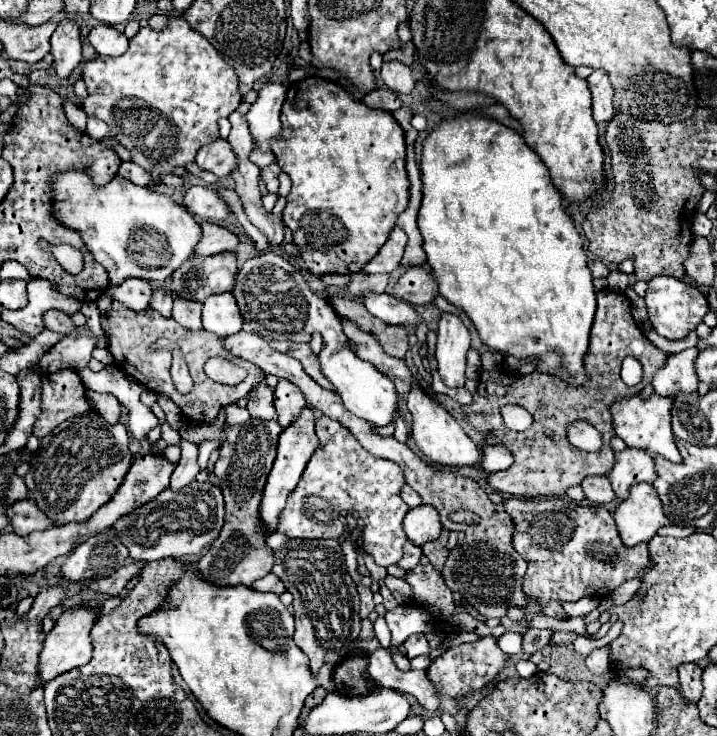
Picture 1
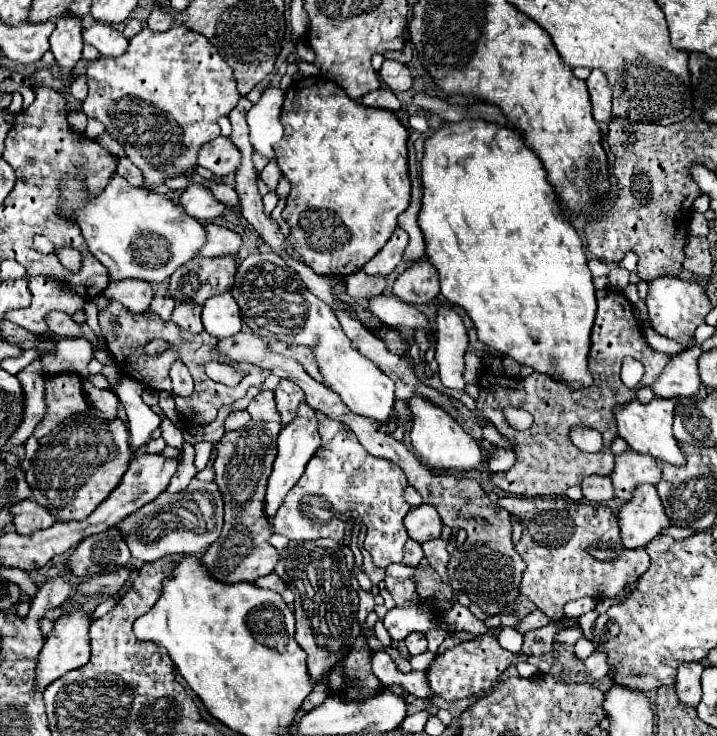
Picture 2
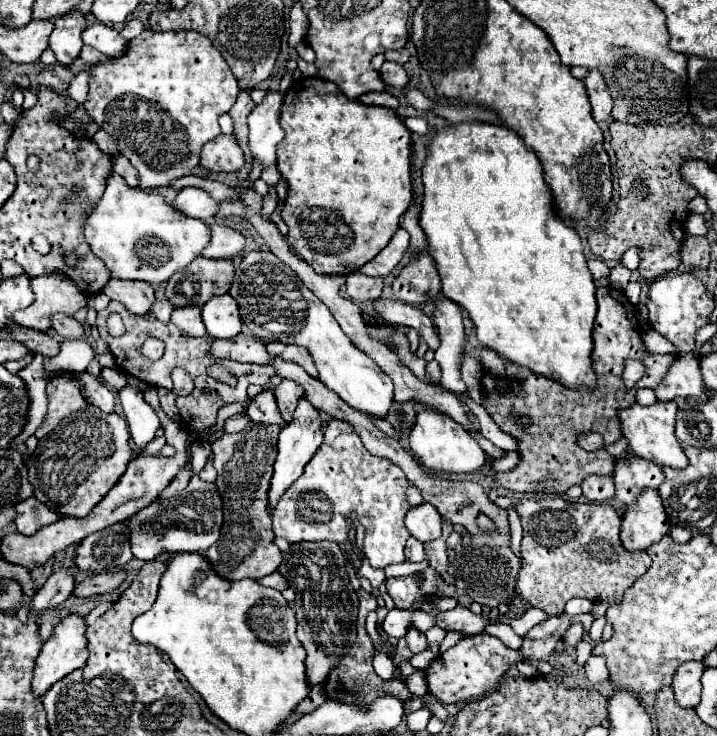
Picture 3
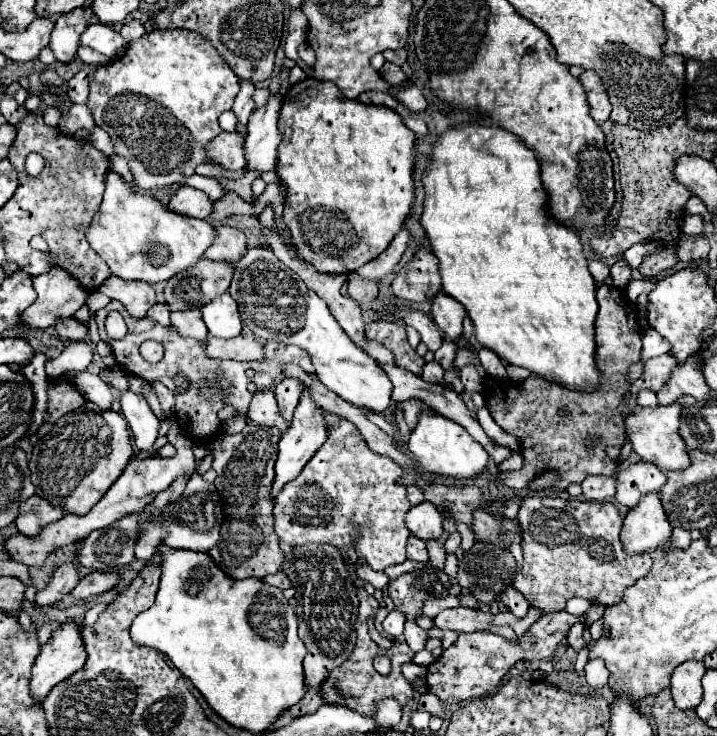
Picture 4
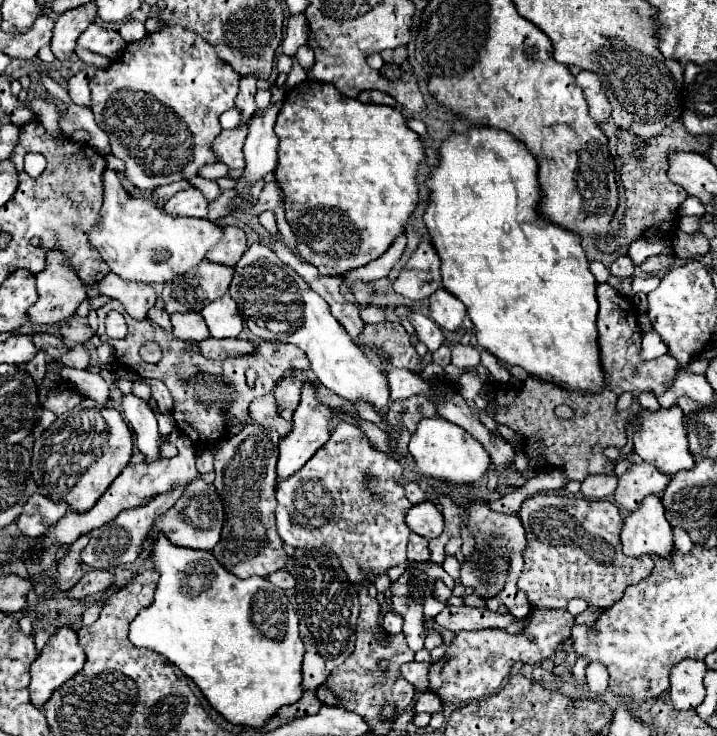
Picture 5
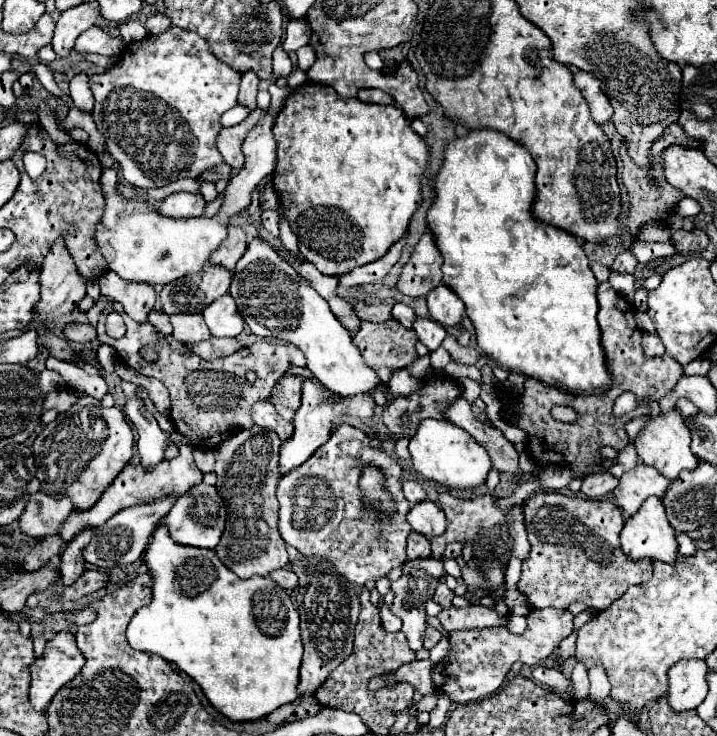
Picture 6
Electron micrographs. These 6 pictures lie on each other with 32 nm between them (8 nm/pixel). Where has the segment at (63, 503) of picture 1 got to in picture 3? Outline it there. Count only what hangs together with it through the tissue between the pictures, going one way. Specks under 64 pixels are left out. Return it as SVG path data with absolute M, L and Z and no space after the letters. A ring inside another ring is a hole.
M112 412L108 416L86 414L82 418L64 418L48 436L38 440L38 446L28 460L28 480L34 486L34 496L40 502L58 510L62 516L80 518L80 516L86 516L106 496L106 492L118 482L130 458L132 458L132 446L130 446L128 424L118 414Z

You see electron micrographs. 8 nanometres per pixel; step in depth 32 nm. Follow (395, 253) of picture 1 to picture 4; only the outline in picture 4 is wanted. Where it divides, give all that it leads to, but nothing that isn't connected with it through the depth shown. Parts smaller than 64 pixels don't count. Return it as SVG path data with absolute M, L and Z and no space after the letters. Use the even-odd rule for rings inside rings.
M402 230L376 260L370 260L370 264L364 264L362 268L358 268L352 274L360 276L360 278L368 278L368 280L380 280L380 278L388 276L394 270L394 266L398 264L398 260L402 258L406 244L408 244L408 230Z

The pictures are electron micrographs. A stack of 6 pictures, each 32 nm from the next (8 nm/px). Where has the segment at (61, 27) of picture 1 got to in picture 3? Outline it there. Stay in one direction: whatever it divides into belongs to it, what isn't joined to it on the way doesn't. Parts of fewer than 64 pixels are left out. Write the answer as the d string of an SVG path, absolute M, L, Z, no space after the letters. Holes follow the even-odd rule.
M68 12L56 20L56 28L50 34L50 48L56 54L56 60L64 66L70 66L82 48L80 34L86 28L86 14Z

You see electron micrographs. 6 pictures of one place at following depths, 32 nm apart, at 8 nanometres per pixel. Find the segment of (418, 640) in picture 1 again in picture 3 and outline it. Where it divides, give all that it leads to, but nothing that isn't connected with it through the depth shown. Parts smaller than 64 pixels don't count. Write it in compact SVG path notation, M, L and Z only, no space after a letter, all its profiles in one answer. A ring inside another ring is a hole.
M408 628L408 632L406 632L406 644L408 644L408 648L414 652L414 654L418 654L418 652L422 652L422 650L426 650L428 648L428 642L426 642L426 634L424 632L420 632L420 630L416 630L416 628Z

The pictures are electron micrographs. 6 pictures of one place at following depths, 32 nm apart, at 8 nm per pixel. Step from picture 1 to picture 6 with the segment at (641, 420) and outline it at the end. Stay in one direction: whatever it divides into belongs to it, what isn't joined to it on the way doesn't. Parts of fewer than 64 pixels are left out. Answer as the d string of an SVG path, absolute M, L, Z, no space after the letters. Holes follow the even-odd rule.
M676 410L656 416L646 424L646 428L648 430L642 430L634 439L637 454L646 465L655 467L670 482L676 480L682 470L694 470L698 466L698 456L690 450L690 430Z

